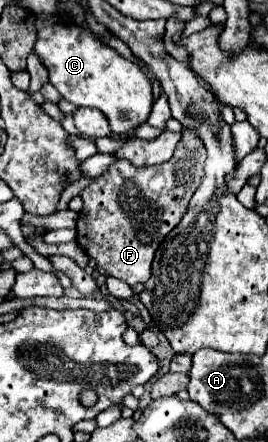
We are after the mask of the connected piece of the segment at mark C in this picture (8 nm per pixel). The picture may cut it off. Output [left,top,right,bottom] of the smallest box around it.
[35,25,153,135]

